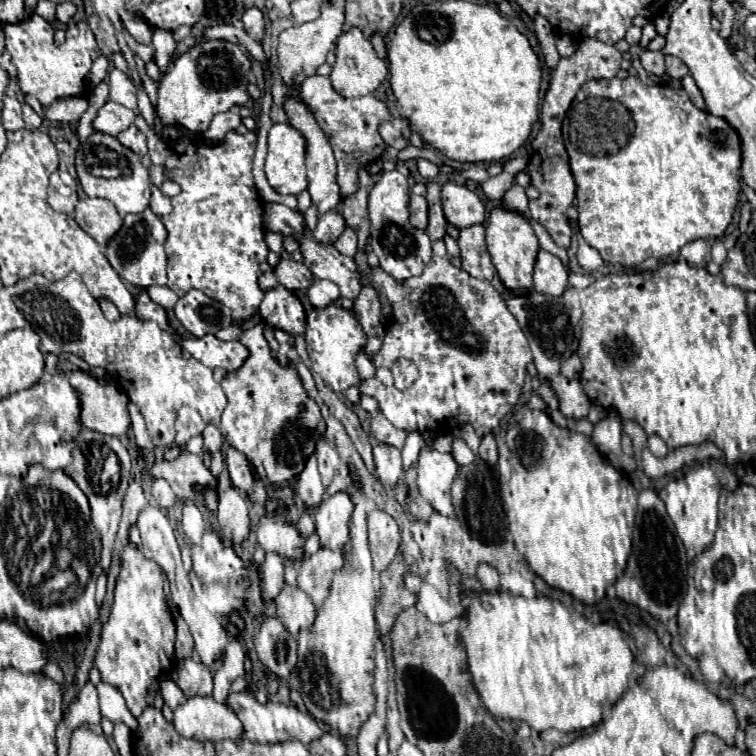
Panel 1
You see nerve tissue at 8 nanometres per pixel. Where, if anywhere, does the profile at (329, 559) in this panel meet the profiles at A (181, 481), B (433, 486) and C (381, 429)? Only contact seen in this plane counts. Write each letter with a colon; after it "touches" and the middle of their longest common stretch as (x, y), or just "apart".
A: apart
B: apart
C: apart

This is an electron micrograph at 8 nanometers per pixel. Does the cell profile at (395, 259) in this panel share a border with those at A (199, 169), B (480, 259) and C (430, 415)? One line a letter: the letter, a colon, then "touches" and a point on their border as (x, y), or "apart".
A: apart
B: apart
C: touches (410, 276)

